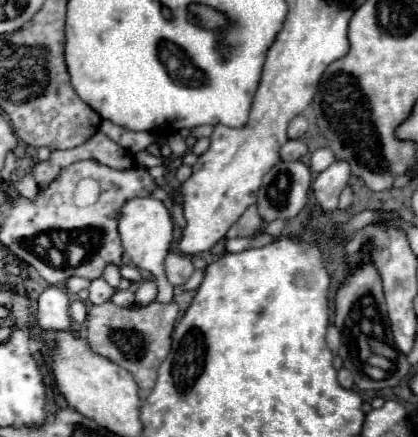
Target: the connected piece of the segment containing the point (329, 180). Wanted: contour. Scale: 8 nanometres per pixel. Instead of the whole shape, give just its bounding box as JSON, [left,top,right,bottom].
[311,162,349,214]

